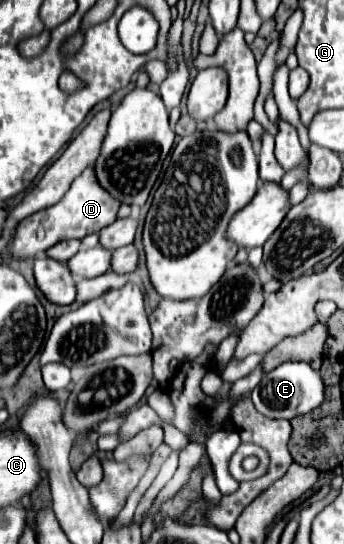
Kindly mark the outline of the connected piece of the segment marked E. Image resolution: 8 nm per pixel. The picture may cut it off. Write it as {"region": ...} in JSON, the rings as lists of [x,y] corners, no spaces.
{"region":[[[285,362],[261,378],[251,392],[251,400],[263,416],[291,420],[313,412],[313,408],[319,408],[325,402],[325,380],[305,362]]]}

